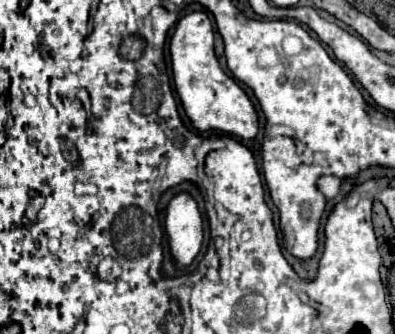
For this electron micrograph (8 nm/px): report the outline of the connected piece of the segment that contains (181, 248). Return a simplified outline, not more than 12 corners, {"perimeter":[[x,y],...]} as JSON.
{"perimeter":[[188,193],[166,209],[166,233],[178,267],[202,247],[202,217]]}

